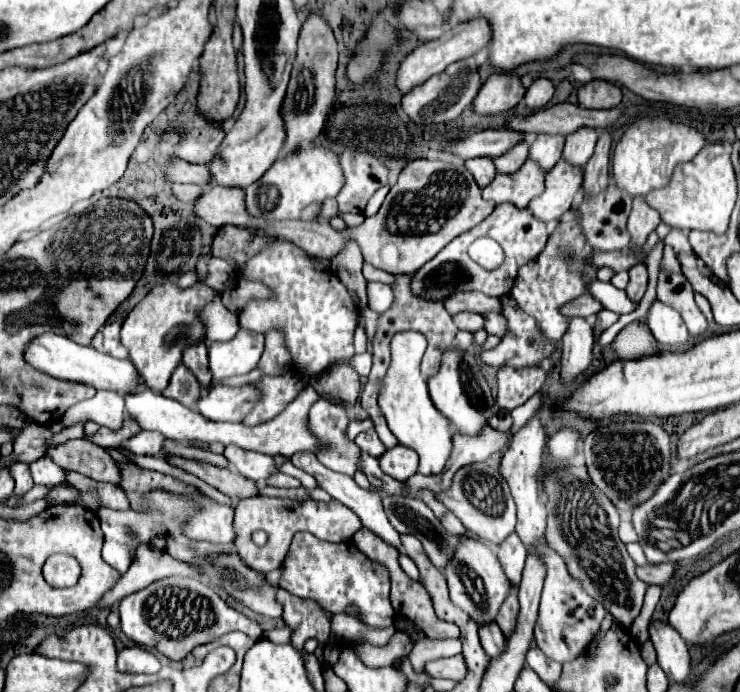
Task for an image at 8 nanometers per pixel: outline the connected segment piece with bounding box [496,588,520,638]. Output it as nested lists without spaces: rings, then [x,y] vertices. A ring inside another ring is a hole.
[[[512,588],[508,594],[508,602],[504,602],[502,610],[500,610],[500,618],[496,620],[496,624],[500,626],[502,634],[508,638],[514,634],[516,630],[516,622],[518,622],[518,612],[520,612],[520,604],[518,604],[518,590]]]

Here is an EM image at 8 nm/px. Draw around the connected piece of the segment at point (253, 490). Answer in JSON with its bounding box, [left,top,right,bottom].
[168,456,258,500]

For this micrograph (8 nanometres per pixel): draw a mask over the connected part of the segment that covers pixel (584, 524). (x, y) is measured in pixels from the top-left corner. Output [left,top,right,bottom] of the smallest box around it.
[544,466,648,626]

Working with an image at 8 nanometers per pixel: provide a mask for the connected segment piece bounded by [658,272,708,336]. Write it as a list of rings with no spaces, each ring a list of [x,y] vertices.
[[[660,272],[658,300],[680,312],[680,316],[684,318],[692,336],[702,336],[708,330],[708,322],[694,302],[694,290],[682,274]]]

